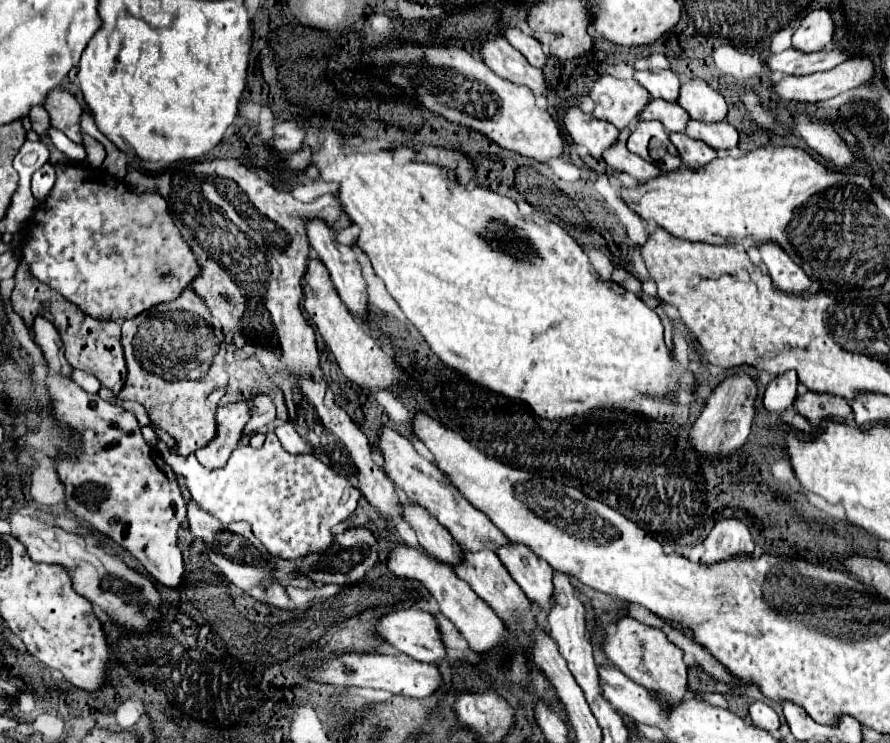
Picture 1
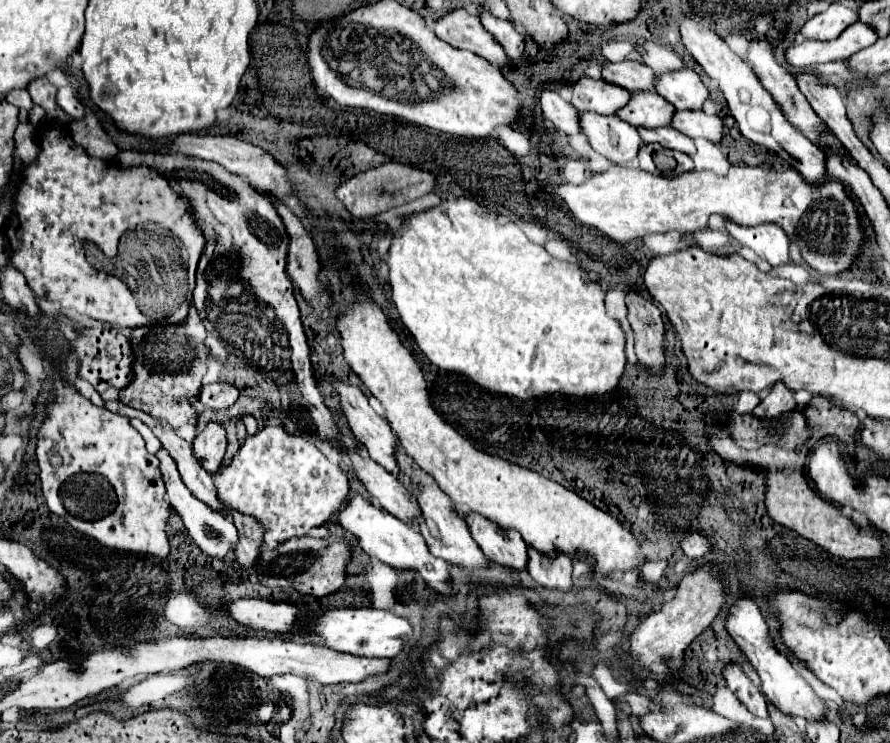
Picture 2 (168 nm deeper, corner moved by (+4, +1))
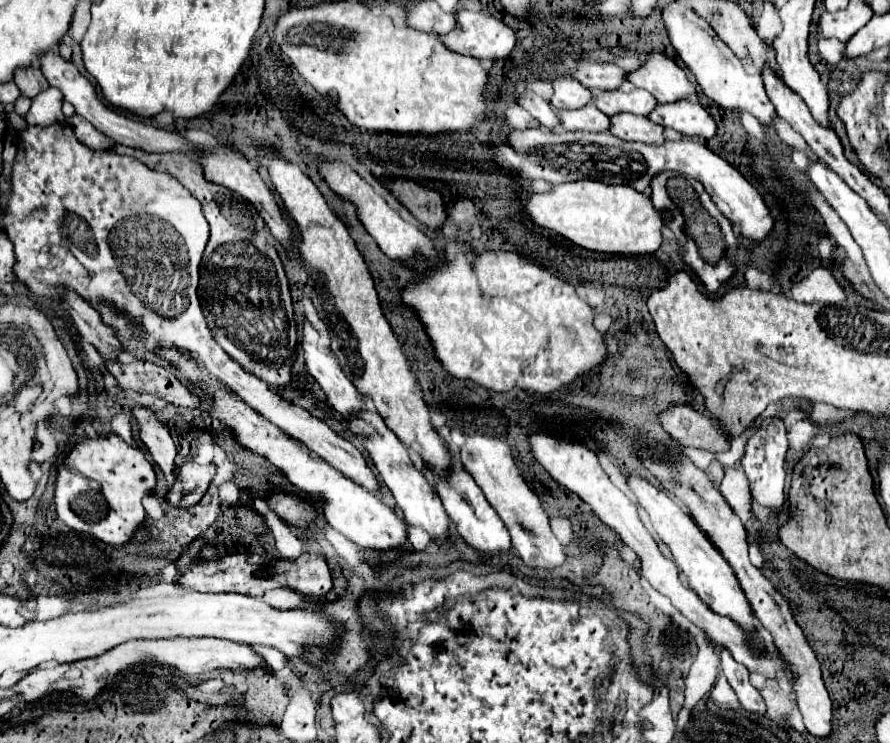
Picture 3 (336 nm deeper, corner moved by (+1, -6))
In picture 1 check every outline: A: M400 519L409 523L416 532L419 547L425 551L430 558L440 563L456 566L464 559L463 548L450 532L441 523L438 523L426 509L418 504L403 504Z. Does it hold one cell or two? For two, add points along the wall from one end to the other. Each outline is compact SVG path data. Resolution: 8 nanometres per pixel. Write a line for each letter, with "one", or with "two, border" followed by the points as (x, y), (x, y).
A: one

